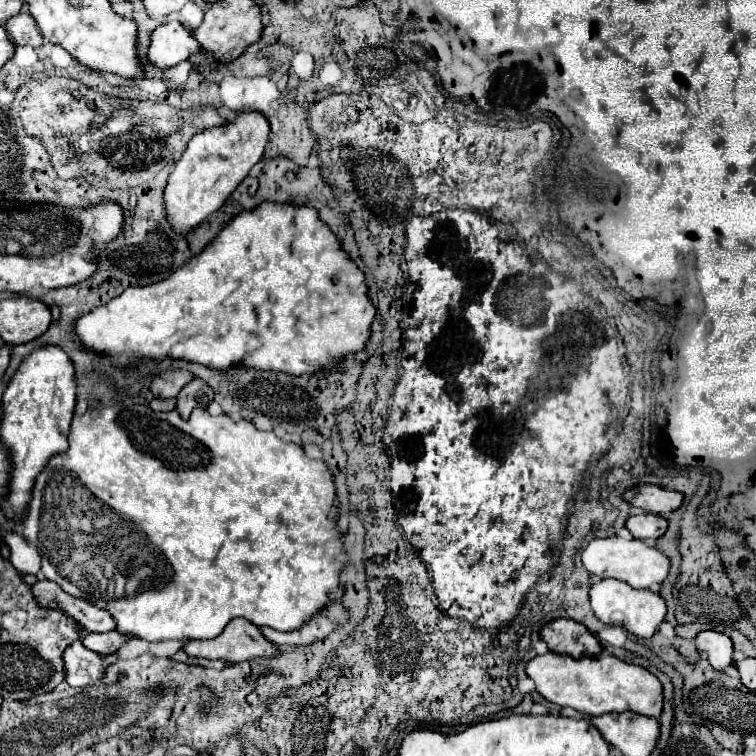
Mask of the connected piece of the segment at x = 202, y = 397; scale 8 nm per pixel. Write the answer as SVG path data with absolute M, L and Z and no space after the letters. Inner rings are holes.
M195 380L189 382L177 396L177 412L183 420L187 420L193 412L193 408L207 408L209 402L213 400L213 390L203 382L203 380Z

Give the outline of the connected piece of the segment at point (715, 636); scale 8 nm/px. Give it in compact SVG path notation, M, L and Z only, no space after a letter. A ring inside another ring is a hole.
M707 630L707 632L701 632L697 638L695 638L695 644L699 650L707 652L709 654L709 664L723 672L727 666L733 666L735 664L735 648L733 648L733 642L729 636L721 634L721 632L713 632L713 630Z

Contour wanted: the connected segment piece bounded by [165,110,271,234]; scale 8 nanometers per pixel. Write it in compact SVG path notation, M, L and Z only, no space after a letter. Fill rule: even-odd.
M253 110L241 112L233 122L219 128L207 128L191 138L181 160L175 162L175 170L165 188L167 218L177 232L189 232L223 206L223 202L263 156L269 132L271 128L267 116Z

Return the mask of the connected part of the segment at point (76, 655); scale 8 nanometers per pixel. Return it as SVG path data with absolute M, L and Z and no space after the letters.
M75 640L65 652L67 666L67 684L69 686L87 686L105 676L105 662L99 654L87 650L81 640Z

